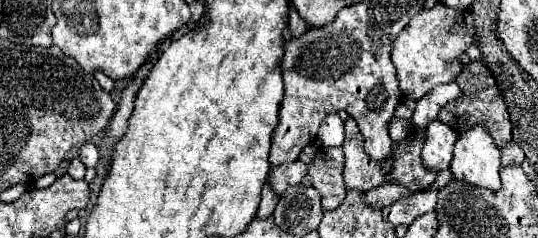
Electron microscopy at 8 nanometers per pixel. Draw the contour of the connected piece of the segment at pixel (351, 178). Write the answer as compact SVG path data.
M353 118L345 120L345 168L343 180L347 190L367 192L381 184L381 162L371 160L363 150L363 136Z

